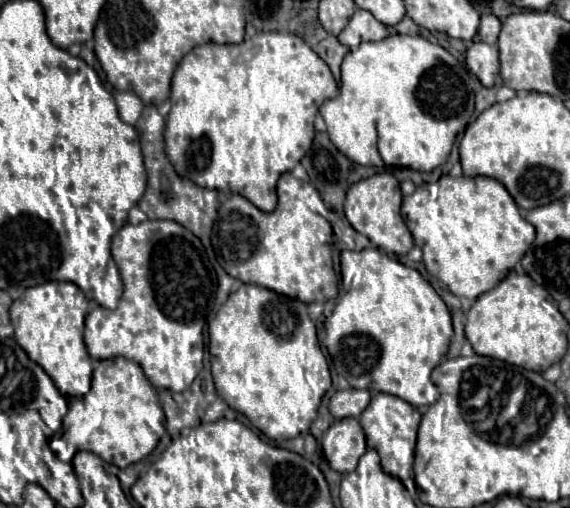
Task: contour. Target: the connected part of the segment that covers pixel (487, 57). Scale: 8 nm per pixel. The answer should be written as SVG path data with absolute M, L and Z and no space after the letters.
M474 42L466 52L466 64L472 74L478 76L478 80L484 86L494 86L500 70L500 58L498 58L498 46L490 46L484 42Z

